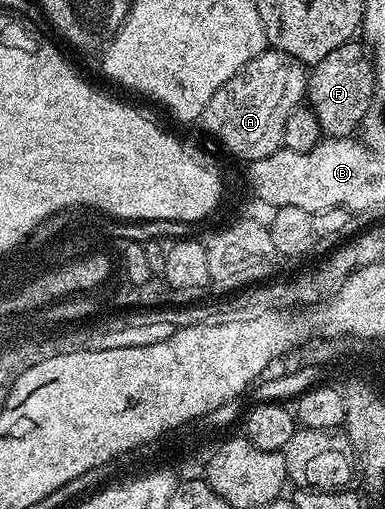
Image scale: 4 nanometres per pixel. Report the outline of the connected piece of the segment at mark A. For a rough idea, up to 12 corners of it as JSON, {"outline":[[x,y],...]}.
{"outline":[[261,51],[216,89],[200,126],[238,159],[282,147],[308,71]]}

